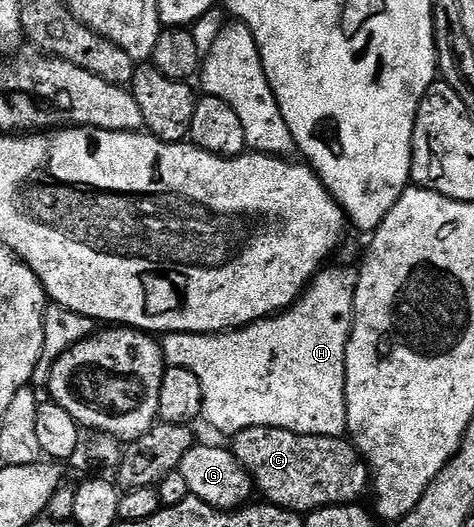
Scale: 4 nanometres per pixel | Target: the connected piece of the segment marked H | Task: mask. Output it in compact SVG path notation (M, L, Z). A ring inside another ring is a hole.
M327 265L311 280L303 294L285 311L266 319L258 319L255 323L248 323L246 327L220 331L212 335L189 335L186 333L167 333L162 336L161 346L163 358L172 367L189 369L201 381L203 394L202 418L207 419L211 427L216 427L226 437L233 437L238 431L250 427L276 427L292 431L298 435L320 435L334 439L347 435L347 402L345 401L345 357L347 356L347 342L351 336L351 322L355 320L355 280L357 271L352 267L331 267Z

